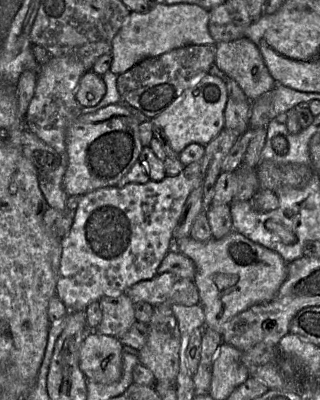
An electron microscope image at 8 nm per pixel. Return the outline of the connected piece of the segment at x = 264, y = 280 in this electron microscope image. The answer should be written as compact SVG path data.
M232 231L221 239L212 238L201 242L192 237L184 237L173 241L178 252L190 258L196 267L194 283L198 289L200 302L205 316L205 327L223 331L223 326L235 315L257 304L274 299L288 273L288 263L277 252L257 244L236 231Z

